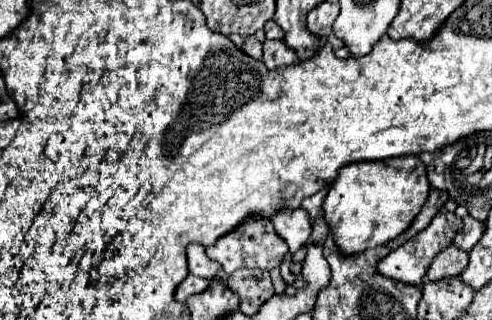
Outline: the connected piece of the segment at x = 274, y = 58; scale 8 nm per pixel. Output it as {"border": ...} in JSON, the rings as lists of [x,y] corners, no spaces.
{"border":[[[270,39],[264,41],[262,63],[268,69],[278,69],[278,67],[284,67],[284,65],[294,65],[298,61],[300,61],[298,53],[294,49],[290,49],[284,41],[270,41]]]}

